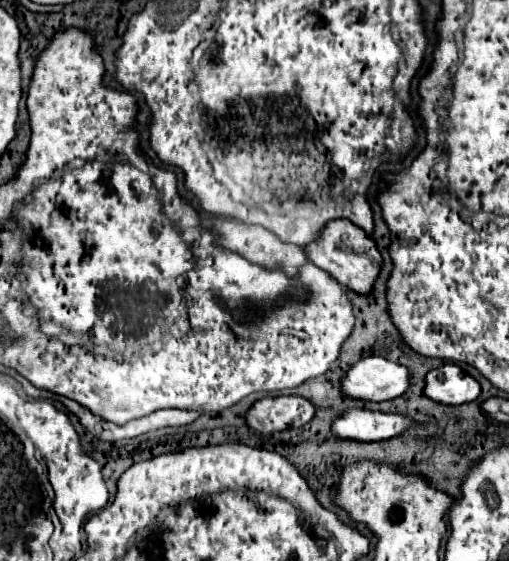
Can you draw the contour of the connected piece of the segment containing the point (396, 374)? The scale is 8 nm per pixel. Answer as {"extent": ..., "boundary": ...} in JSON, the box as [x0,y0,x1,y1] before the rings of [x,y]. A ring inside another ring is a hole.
{"extent":[342,357,410,401],"boundary":[[[384,357],[358,361],[342,379],[344,395],[364,401],[390,401],[410,387],[410,369]]]}

